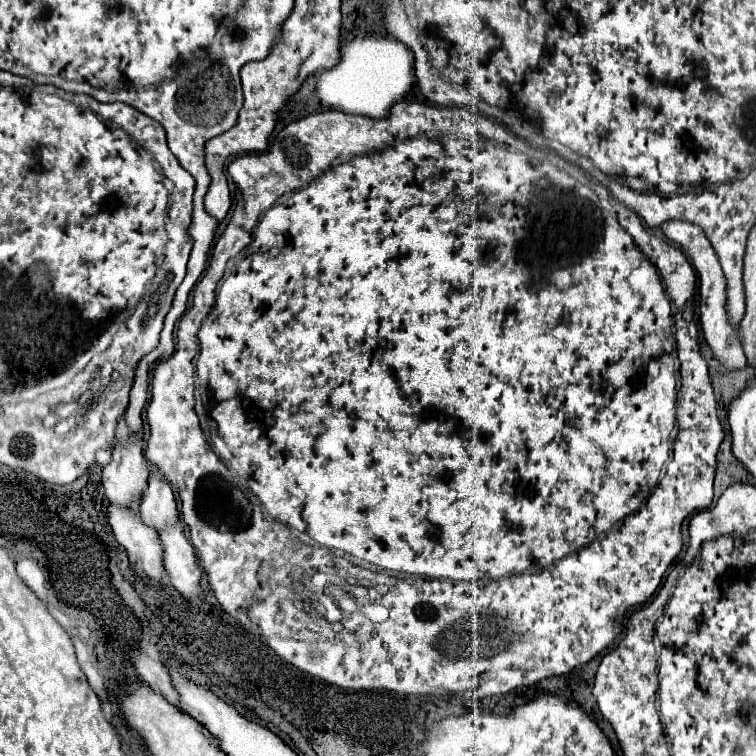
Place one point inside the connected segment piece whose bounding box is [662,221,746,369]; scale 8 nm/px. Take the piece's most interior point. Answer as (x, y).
(722, 338)

